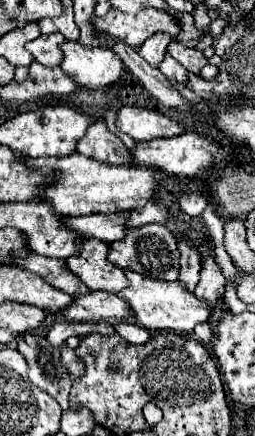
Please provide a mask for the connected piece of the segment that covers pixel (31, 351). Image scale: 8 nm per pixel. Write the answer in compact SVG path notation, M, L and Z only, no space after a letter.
M38 333L22 335L16 347L28 363L28 379L52 395L62 405L62 409L68 409L72 381L60 365L60 351L52 347L44 335Z

